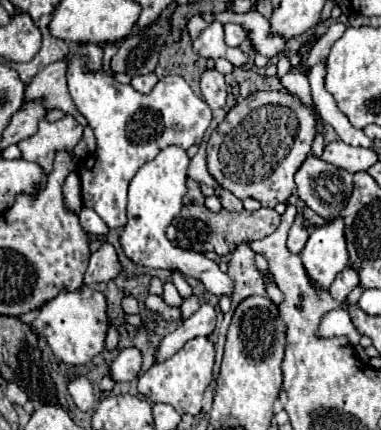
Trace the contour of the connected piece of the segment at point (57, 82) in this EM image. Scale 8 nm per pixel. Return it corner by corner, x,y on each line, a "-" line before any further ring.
58,60
46,66
40,74
24,90
24,104
34,102
34,98
42,98
46,102
46,112
58,108
70,116
74,116
82,126
86,126
86,118
78,114
68,90
66,90
66,60

